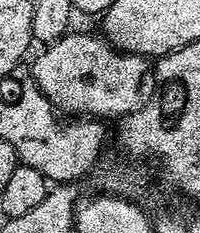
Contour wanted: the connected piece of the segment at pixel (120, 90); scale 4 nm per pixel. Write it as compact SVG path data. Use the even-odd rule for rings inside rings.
M66 35L49 45L34 64L33 83L59 113L70 118L125 118L143 103L142 87L148 84L147 57L120 52L109 40L98 36Z

